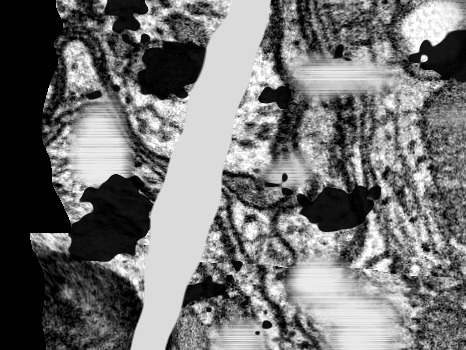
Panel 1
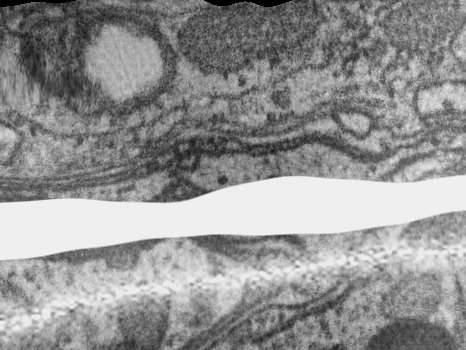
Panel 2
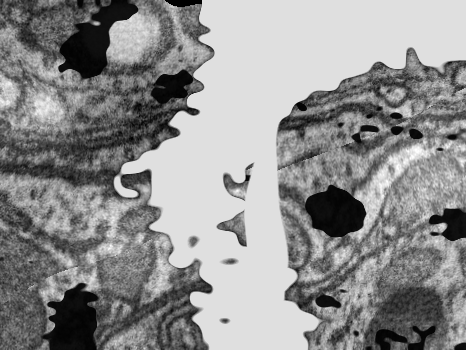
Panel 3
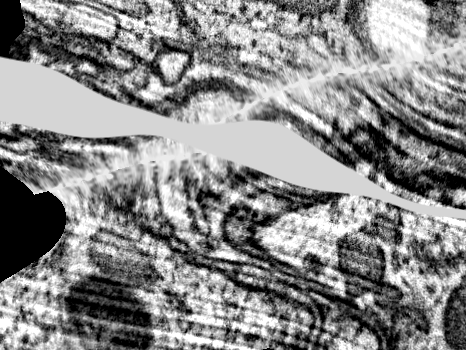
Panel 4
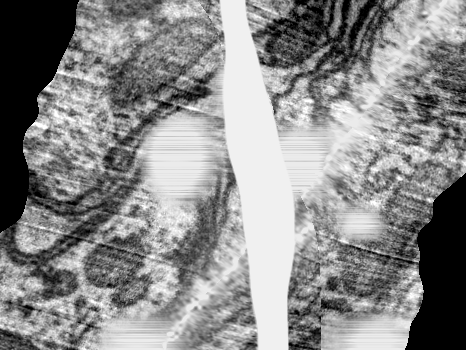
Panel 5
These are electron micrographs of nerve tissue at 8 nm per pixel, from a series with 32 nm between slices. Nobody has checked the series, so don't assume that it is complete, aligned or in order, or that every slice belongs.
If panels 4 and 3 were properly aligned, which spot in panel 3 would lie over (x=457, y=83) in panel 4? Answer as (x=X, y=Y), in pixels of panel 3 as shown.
(x=85, y=96)

